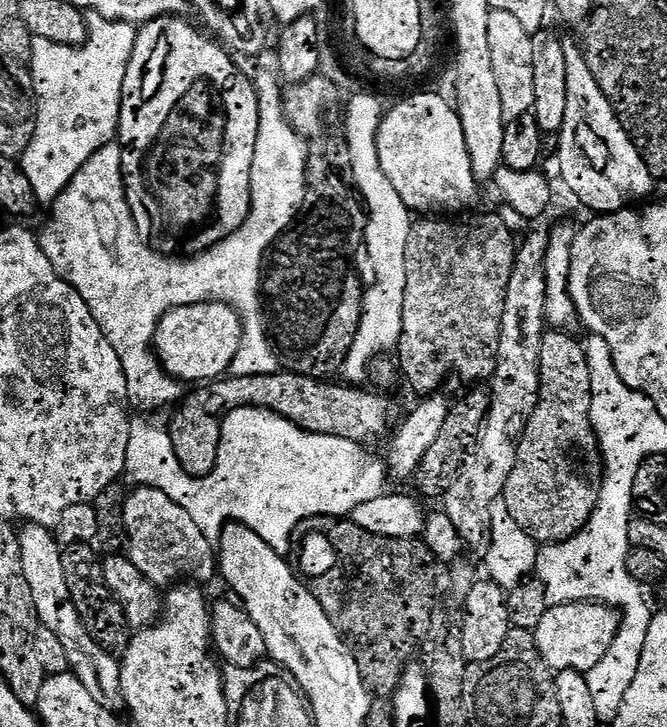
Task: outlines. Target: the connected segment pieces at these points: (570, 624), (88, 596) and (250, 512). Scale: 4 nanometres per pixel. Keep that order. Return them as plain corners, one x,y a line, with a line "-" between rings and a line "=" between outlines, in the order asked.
553,604
546,614
542,614
542,622
538,622
534,630
540,657
553,673
574,670
587,674
602,662
602,658
606,658
620,629
621,619
621,613
606,604
=
90,546
65,547
63,549
65,578
69,586
70,598
77,607
82,623
90,638
113,654
123,653
128,647
130,629
120,603
112,597
112,592
104,581
104,565
99,552
=
239,408
238,410
234,410
231,412
230,415
228,415
224,421
222,421
222,430
220,431
220,449
218,450
218,458
216,459
216,463
214,467
211,469
212,472
209,474
208,477
205,478
205,480
195,480
192,476
187,476
186,473
184,473
185,465
182,463
180,465
180,460
178,457
176,457
176,448
174,445
172,445
172,436
170,433
167,432
164,428
159,428
156,424
137,424
133,423
131,425
132,430
131,434
129,436
129,442
126,450
126,466
124,467
127,479
133,480
133,485
136,486
143,486
145,488
157,488
158,490
162,490
162,494
166,494
170,499
172,499
174,502
178,502
181,504
186,511
190,514
190,518
194,518
194,522
198,522
198,526
202,529
203,532
205,532
208,536
208,539
216,542
220,539
221,532
224,531
224,525
229,522
235,522
237,524
245,524
247,528
250,530
254,530
254,534
258,534
258,538
262,538
262,542
266,542
266,546
270,546
278,553
279,556
287,557
289,555
288,551
292,548
292,535
296,532
296,527
299,526
300,523
303,522
303,520
312,520
315,521
317,518
321,516
335,516
337,518
344,518
347,517
355,508
360,504
364,502
370,502
371,499
378,498
379,496
385,495
386,488
384,488
384,476
386,477
386,468
383,463
380,464
364,464
364,452
359,443
354,440
347,440
346,438
338,438
337,436
323,436
322,434
314,434
313,432
307,432
306,430
302,430
300,427
297,426
297,424
291,424
286,418
282,418
281,416
276,416
273,414
273,412
269,412
267,408

